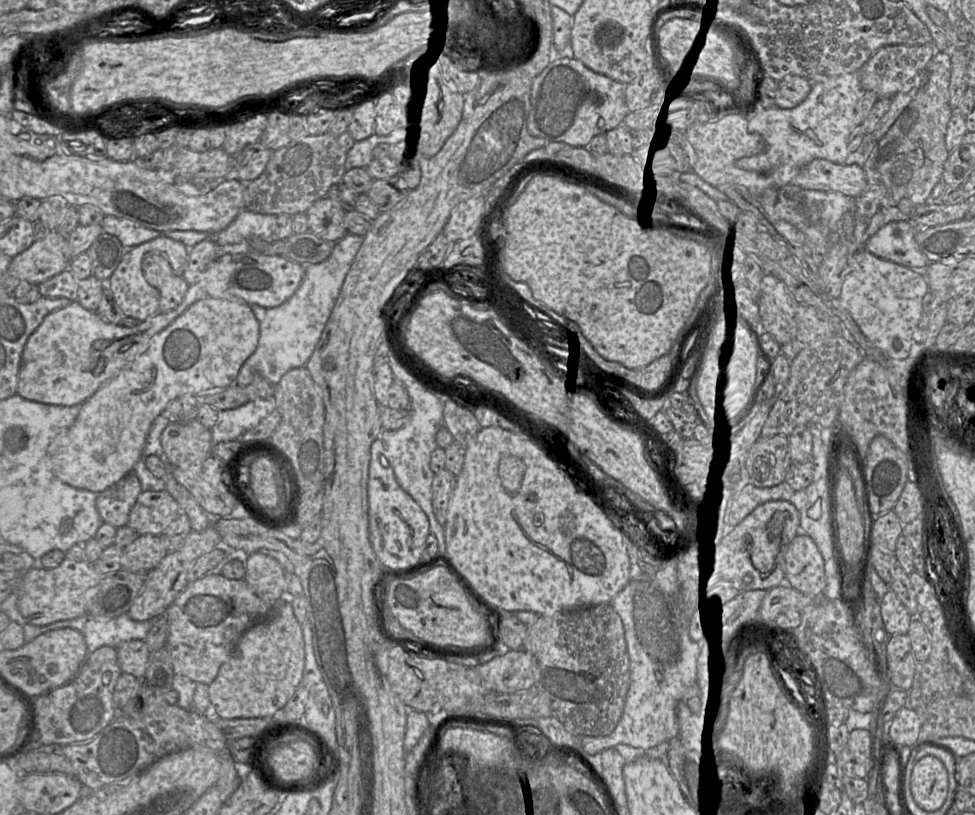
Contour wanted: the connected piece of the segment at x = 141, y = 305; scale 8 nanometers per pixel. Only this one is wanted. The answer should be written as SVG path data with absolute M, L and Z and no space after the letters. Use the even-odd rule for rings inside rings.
M160 236L151 241L127 249L119 265L108 278L108 287L112 292L116 304L125 316L143 322L161 312L159 305L159 292L145 279L142 272L142 261L148 253L154 252L154 249L164 250L166 247L172 246L171 244L174 243L166 242L167 238L168 237L166 236Z

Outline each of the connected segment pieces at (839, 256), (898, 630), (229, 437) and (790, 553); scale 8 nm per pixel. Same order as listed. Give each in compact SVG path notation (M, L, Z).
M937 51L925 69L922 87L883 138L876 143L862 166L866 177L866 188L860 196L854 199L853 210L841 218L839 241L826 253L819 267L821 286L829 297L839 298L843 282L850 272L850 258L864 248L868 239L890 222L909 221L918 207L930 201L934 187L942 180L944 166L949 156L945 137L952 116L949 104L950 75L950 52Z
M888 590L883 596L880 613L888 635L907 634L912 616L893 591Z
M256 398L238 408L221 411L217 423L211 428L214 444L240 439L275 409L277 405L273 398Z
M806 534L797 535L785 553L785 579L795 590L809 596L822 596L826 586L824 559Z

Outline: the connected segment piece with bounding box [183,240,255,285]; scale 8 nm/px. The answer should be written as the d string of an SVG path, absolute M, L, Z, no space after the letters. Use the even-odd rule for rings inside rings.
M204 240L190 248L188 265L183 277L189 285L193 285L200 279L206 268L219 257L250 250L255 250L252 241L232 245L218 245L211 240Z

